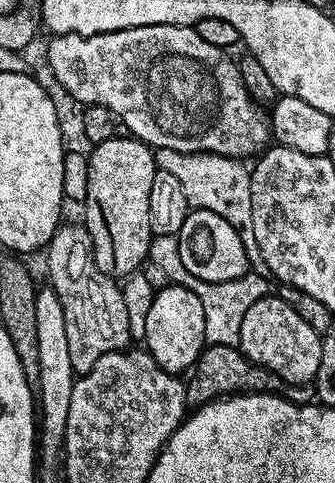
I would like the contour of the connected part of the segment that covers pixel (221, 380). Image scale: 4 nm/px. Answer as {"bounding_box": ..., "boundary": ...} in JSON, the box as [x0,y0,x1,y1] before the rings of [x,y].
{"bounding_box":[184,344,317,407],"boundary":[[[205,344],[187,374],[184,390],[189,406],[192,407],[205,405],[207,401],[214,401],[218,397],[226,397],[234,393],[278,393],[290,399],[290,403],[299,405],[310,405],[317,400],[315,384],[284,383],[277,373],[265,369],[263,365],[254,364],[240,348],[234,345]]]}

